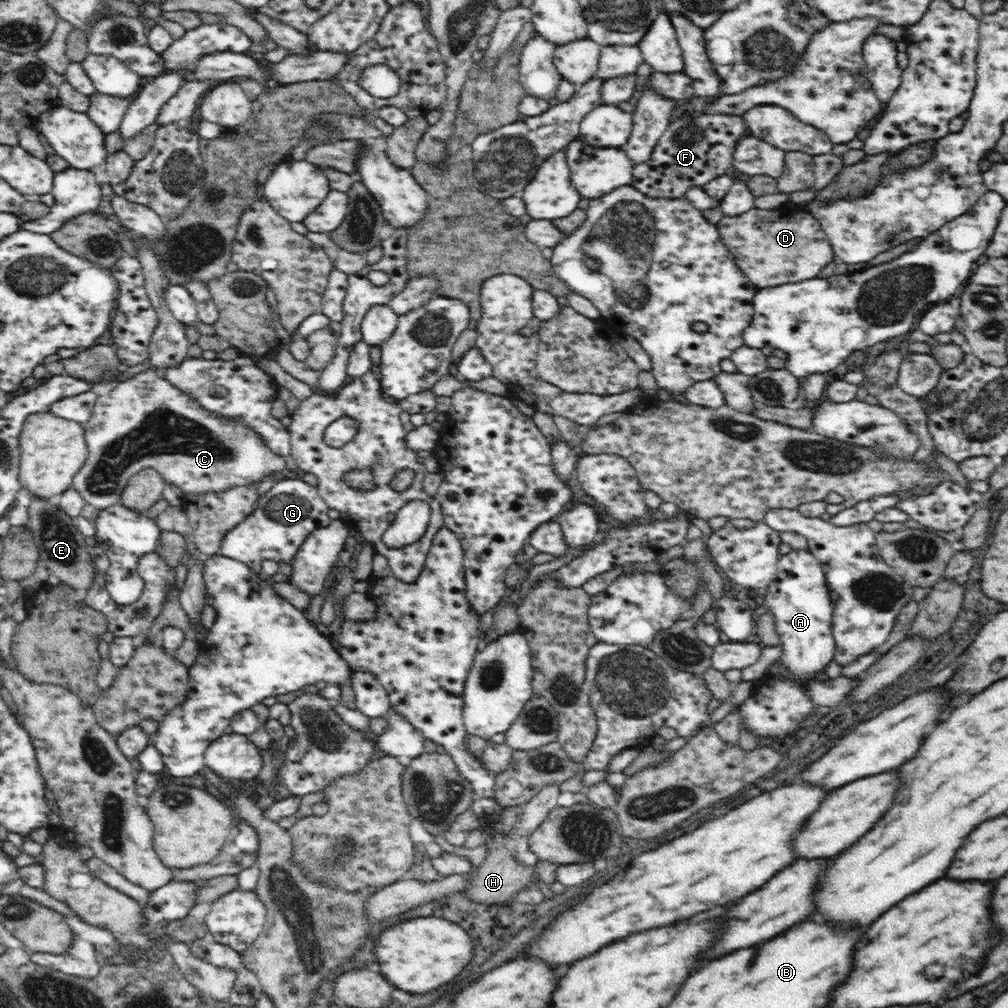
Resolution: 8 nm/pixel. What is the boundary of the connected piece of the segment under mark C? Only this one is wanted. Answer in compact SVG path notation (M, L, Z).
M152 366L124 381L107 394L100 395L95 402L92 416L85 423L85 442L89 450L85 464L73 478L72 486L80 496L99 510L118 504L122 489L130 477L144 469L153 468L165 479L165 483L178 486L182 494L204 494L207 491L225 491L231 487L259 483L270 474L284 470L290 464L289 458L280 457L267 449L254 429L224 420L222 416L210 413L162 377Z

